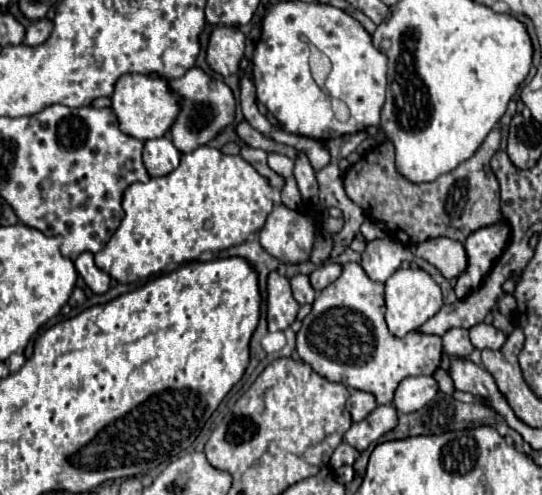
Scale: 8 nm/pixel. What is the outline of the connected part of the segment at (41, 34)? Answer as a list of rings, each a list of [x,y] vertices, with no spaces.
[[[43,18],[43,20],[37,20],[33,22],[29,28],[27,28],[27,34],[25,34],[25,40],[23,44],[25,46],[39,46],[47,40],[47,36],[51,34],[51,28],[53,28],[53,22]]]

